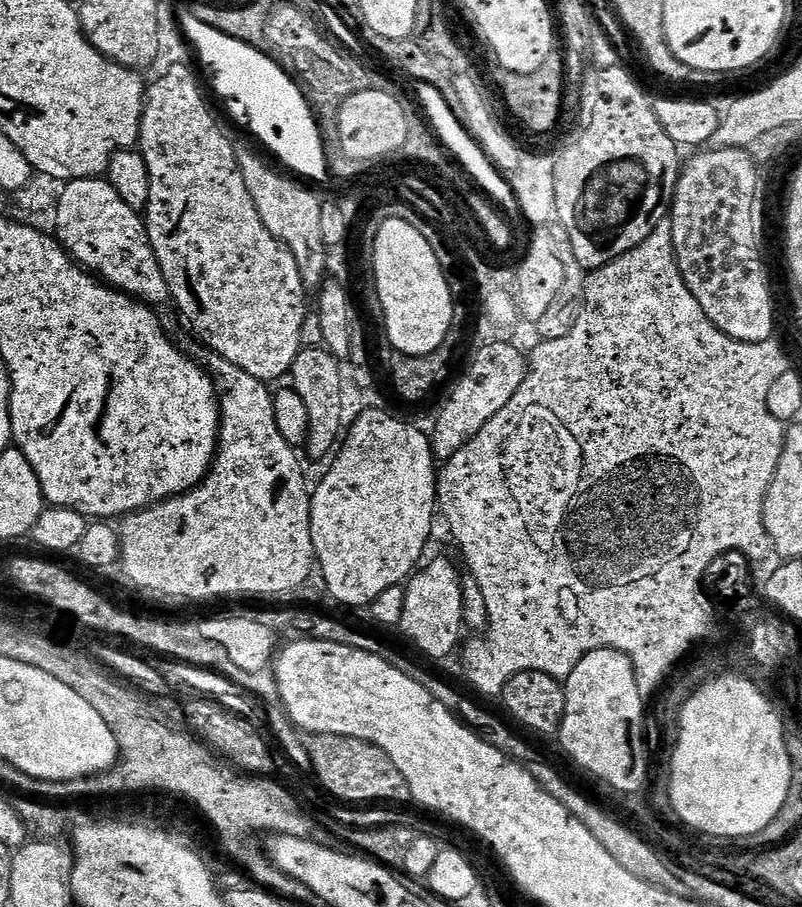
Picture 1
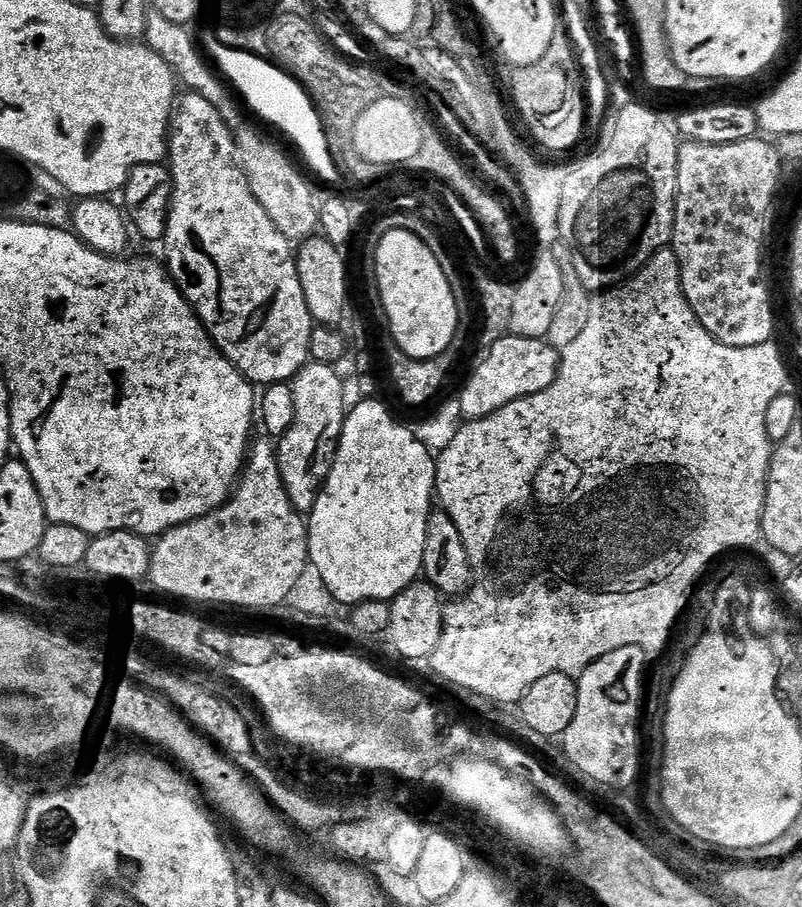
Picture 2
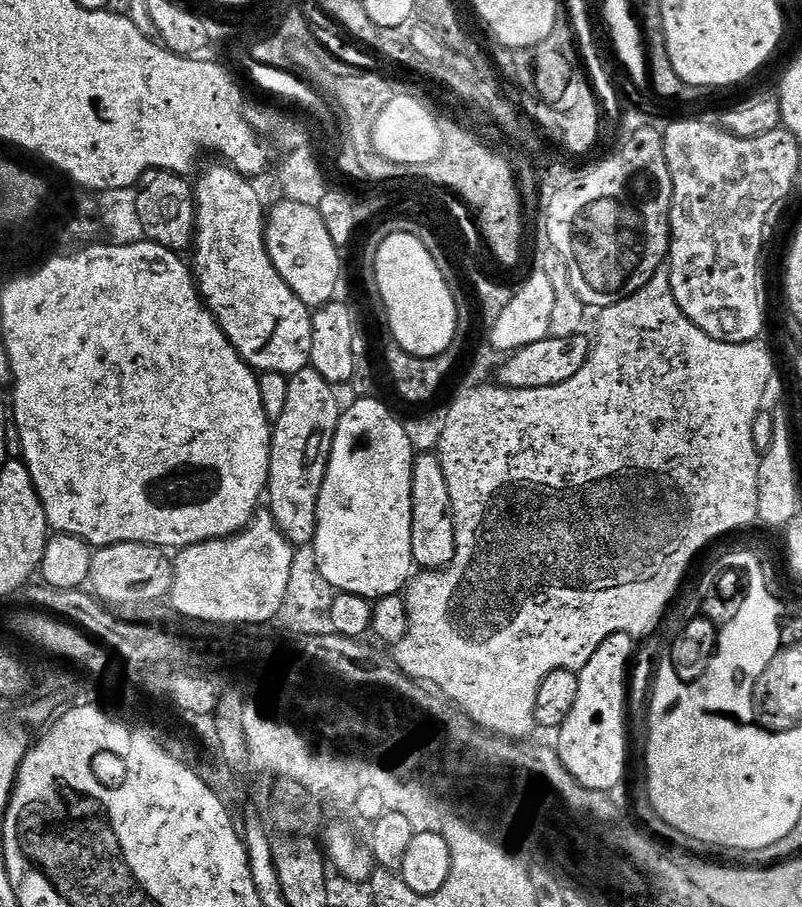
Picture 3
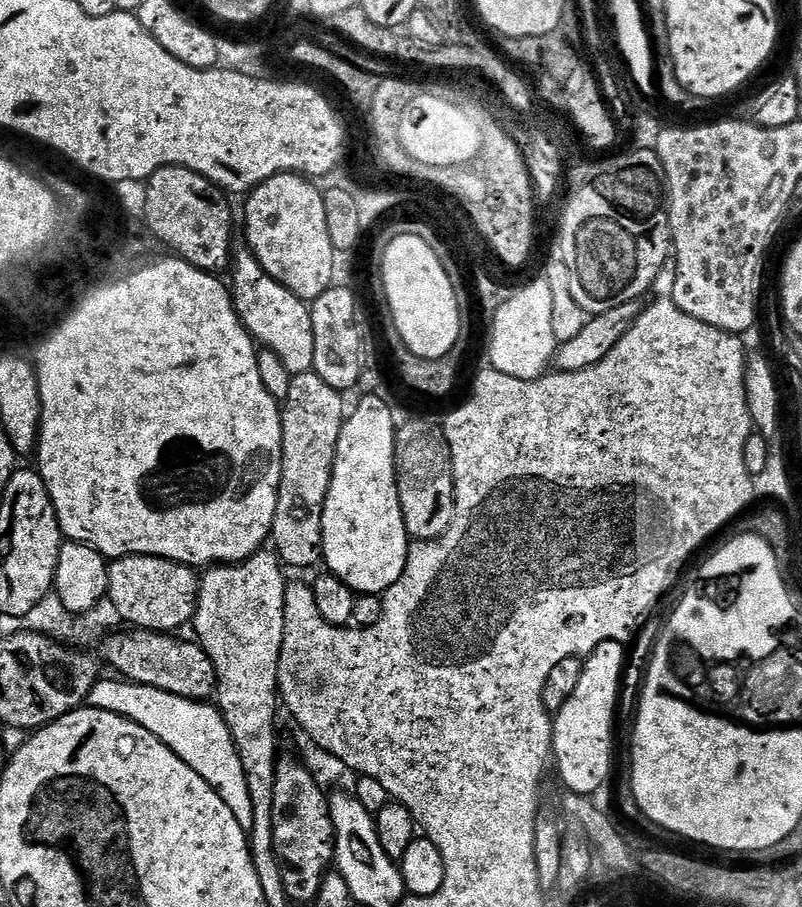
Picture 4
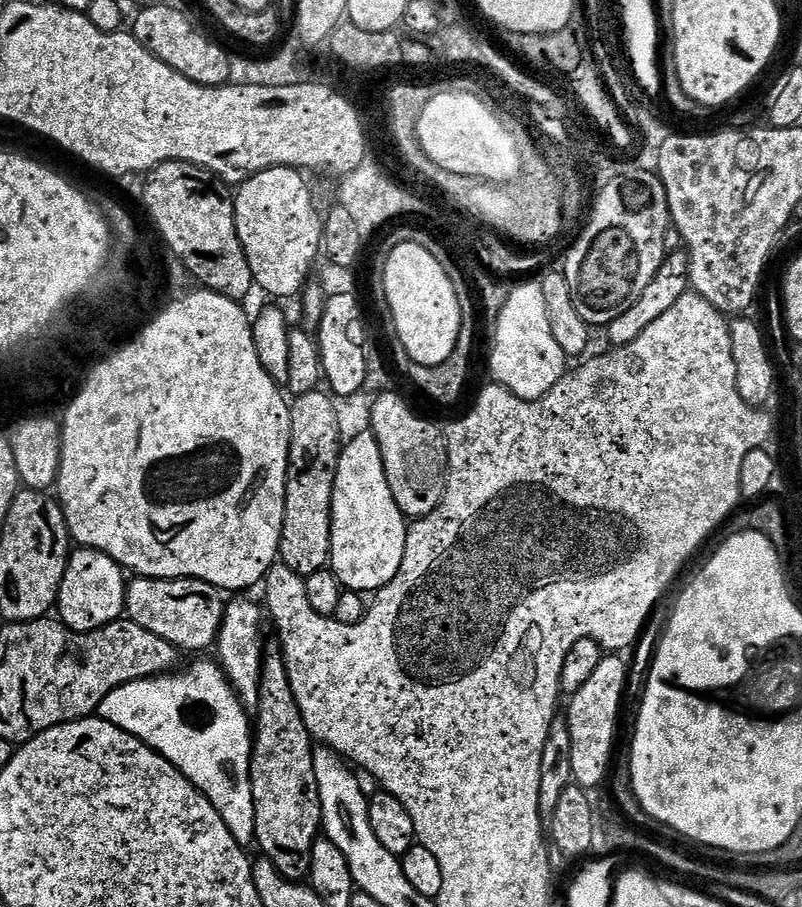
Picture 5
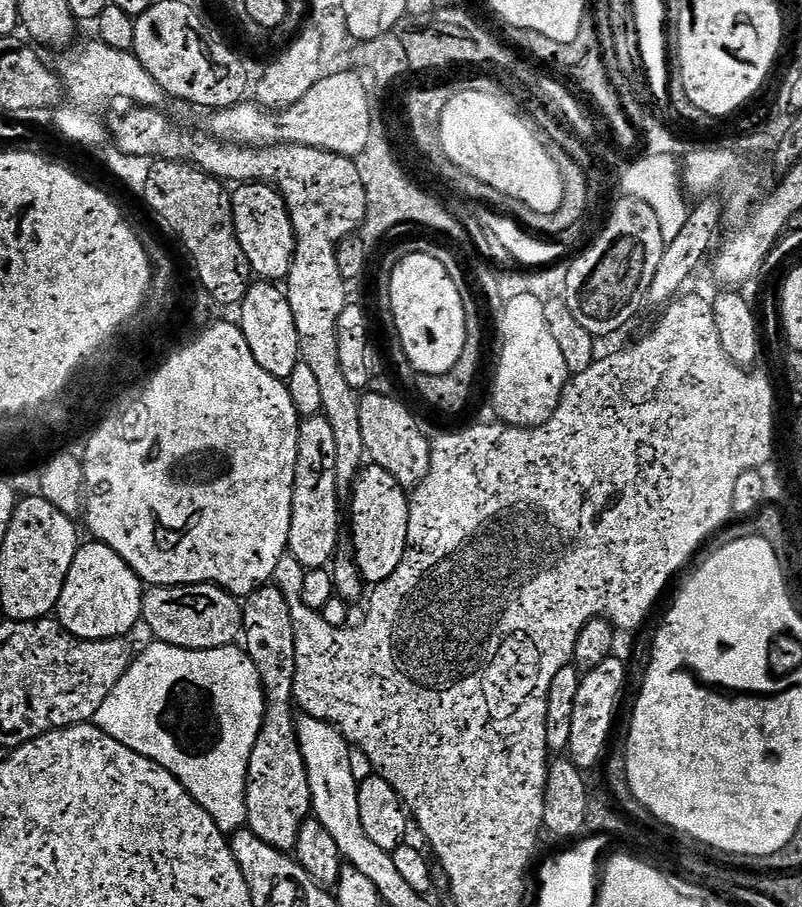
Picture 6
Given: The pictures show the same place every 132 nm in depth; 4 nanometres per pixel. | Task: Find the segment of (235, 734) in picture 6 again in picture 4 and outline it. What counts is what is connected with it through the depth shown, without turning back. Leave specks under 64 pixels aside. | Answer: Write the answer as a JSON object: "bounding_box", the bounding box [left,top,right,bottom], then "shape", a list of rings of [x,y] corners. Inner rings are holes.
{"bounding_box":[87,678,254,833],"shape":[[[101,678],[90,690],[87,707],[98,710],[110,710],[110,714],[118,714],[154,734],[190,770],[198,773],[203,780],[216,791],[218,798],[230,806],[234,818],[238,818],[238,826],[251,833],[254,826],[254,806],[250,806],[250,790],[246,787],[246,770],[242,770],[242,758],[238,758],[238,750],[234,746],[234,738],[222,718],[220,709],[203,700],[187,700],[178,694],[170,694],[166,690],[158,690],[154,686],[134,684],[123,678]]]}

